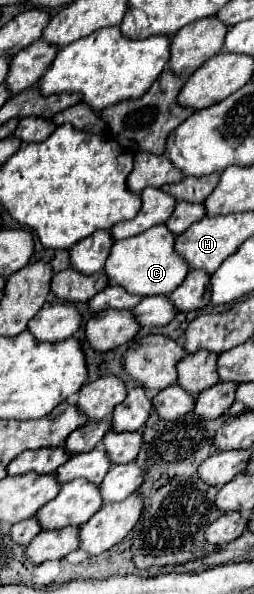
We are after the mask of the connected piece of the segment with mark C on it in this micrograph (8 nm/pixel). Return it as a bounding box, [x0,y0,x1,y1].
[105,225,189,295]

